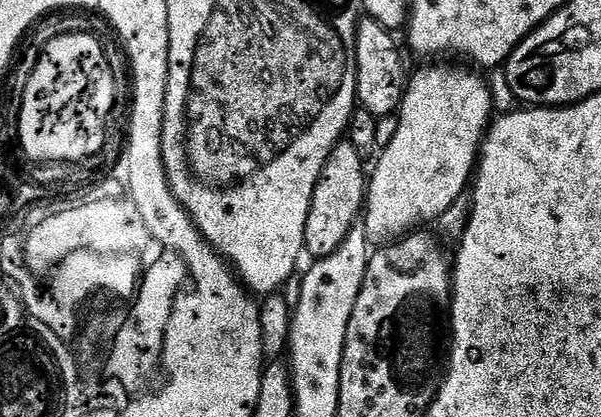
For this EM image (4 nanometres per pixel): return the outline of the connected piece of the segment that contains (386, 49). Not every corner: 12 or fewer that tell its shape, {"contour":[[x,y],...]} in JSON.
{"contour":[[365,16],[351,46],[355,98],[397,114],[407,73],[392,33]]}

